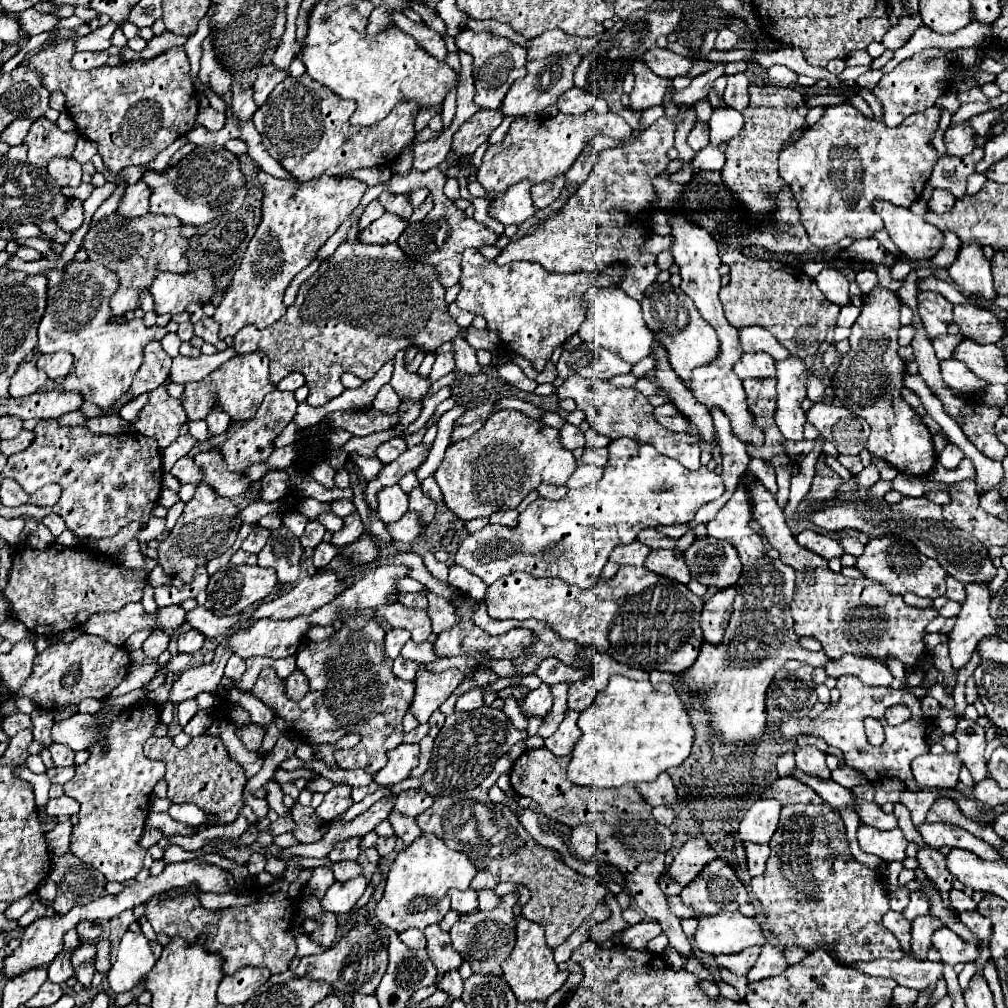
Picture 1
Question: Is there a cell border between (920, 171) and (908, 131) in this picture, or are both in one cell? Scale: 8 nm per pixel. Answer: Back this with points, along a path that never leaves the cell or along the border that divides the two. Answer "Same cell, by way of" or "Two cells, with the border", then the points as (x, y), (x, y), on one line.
Same cell, by way of (913, 151)

